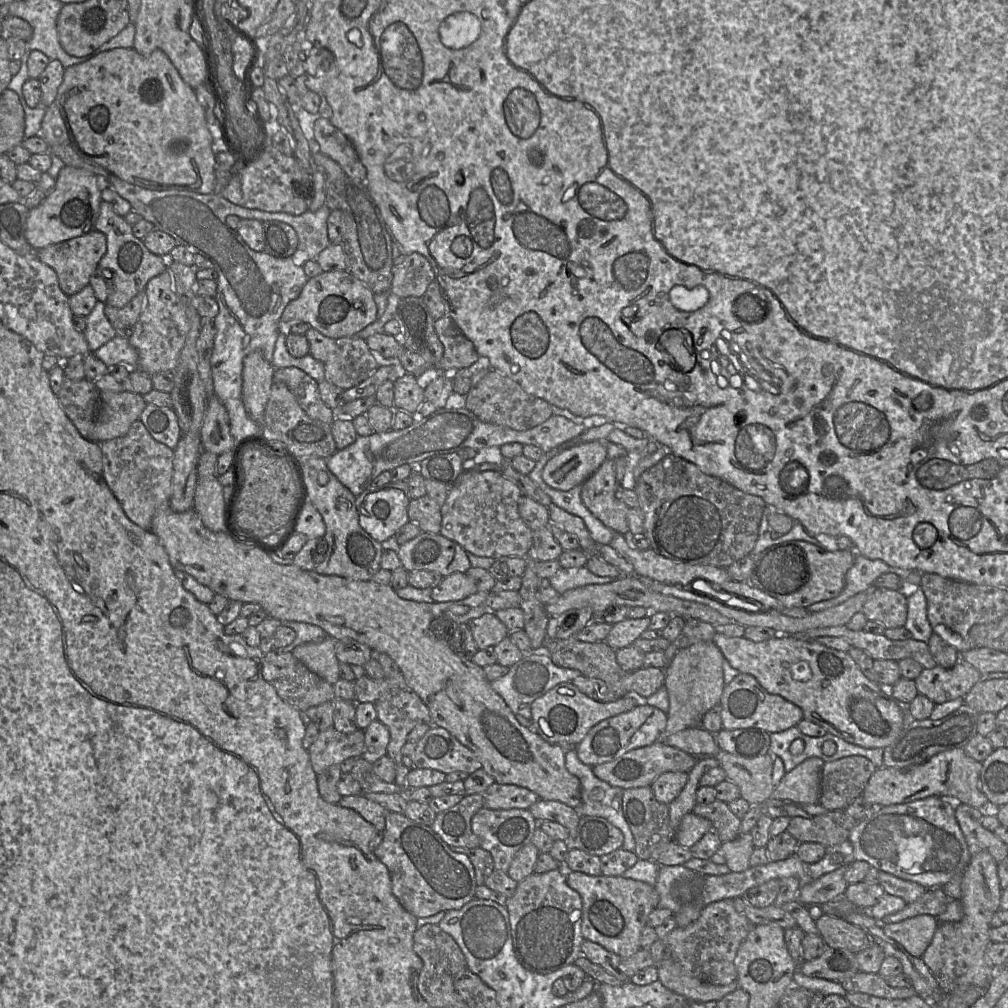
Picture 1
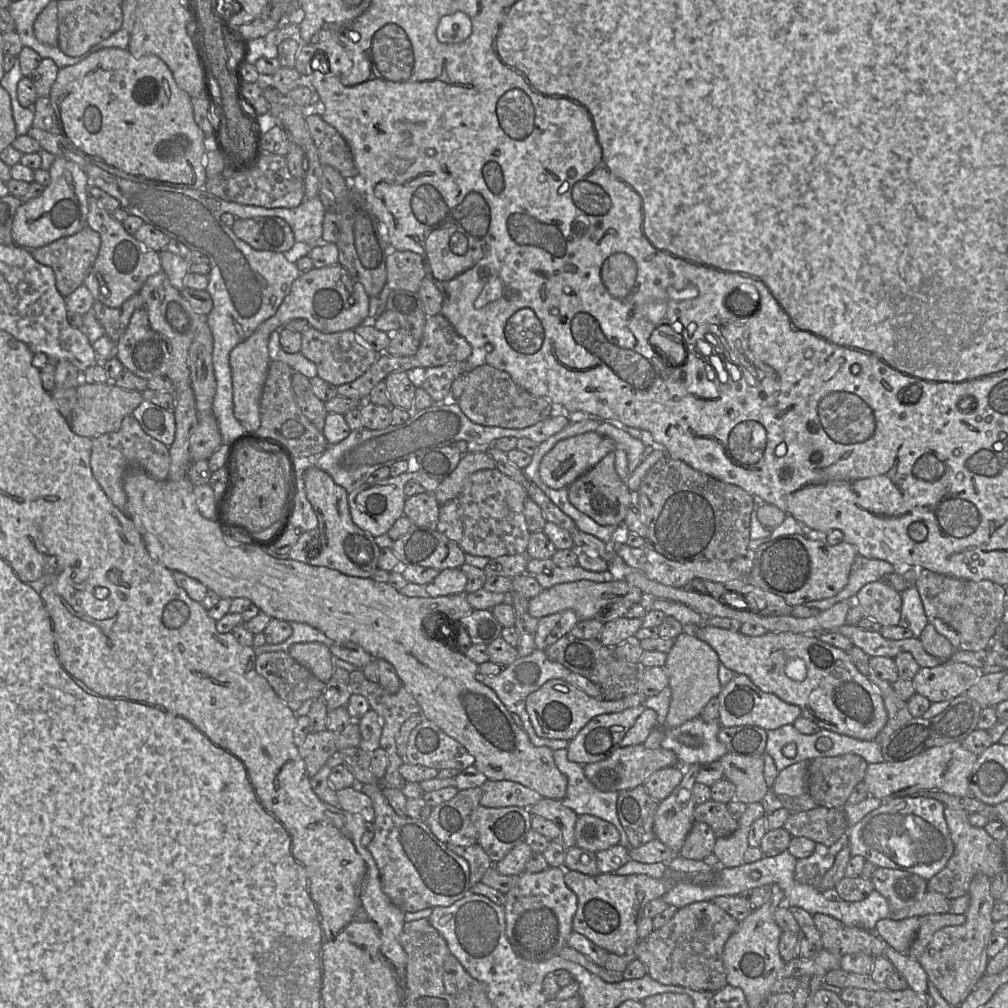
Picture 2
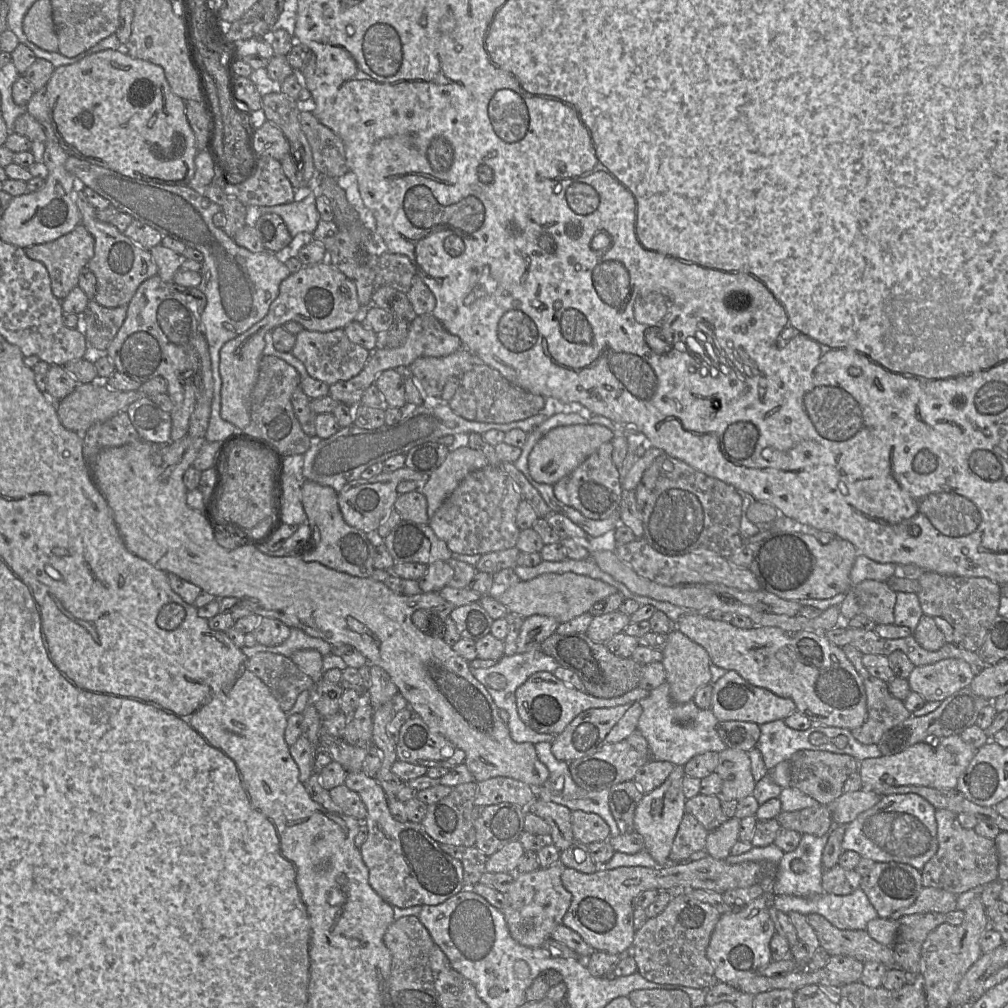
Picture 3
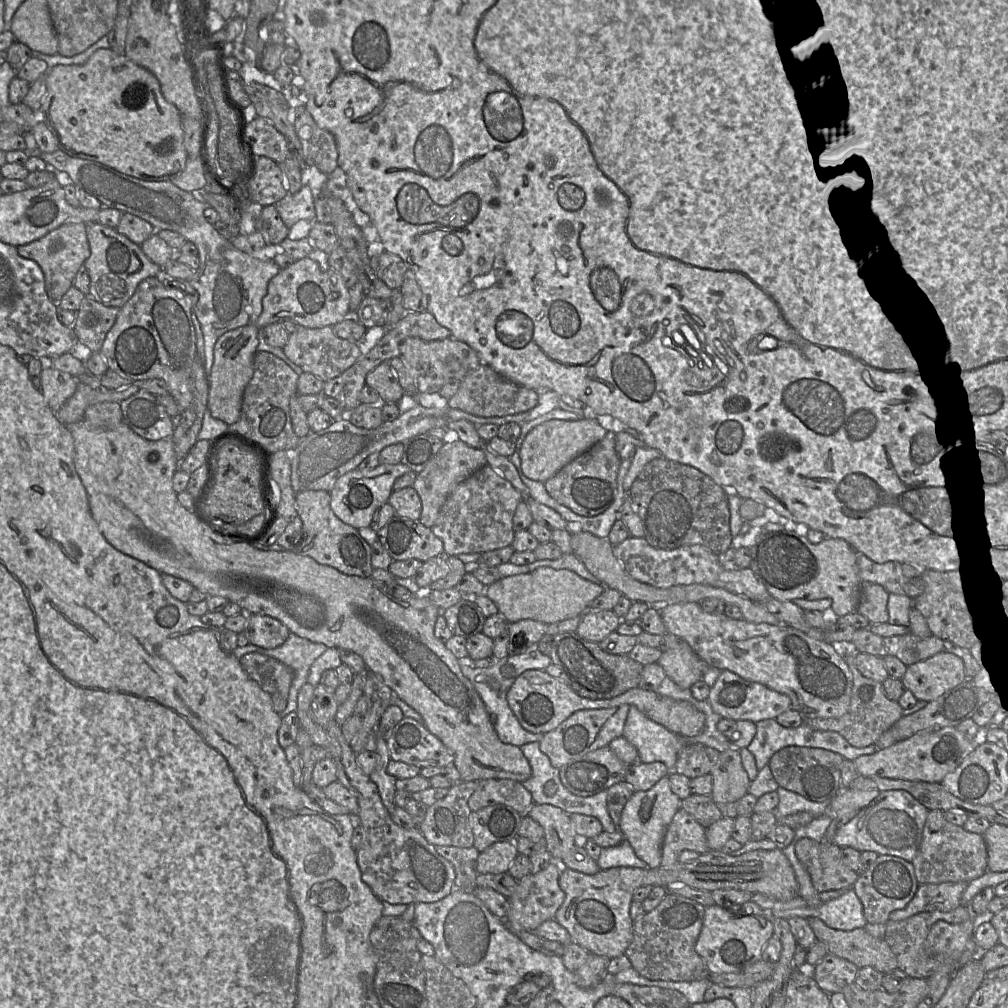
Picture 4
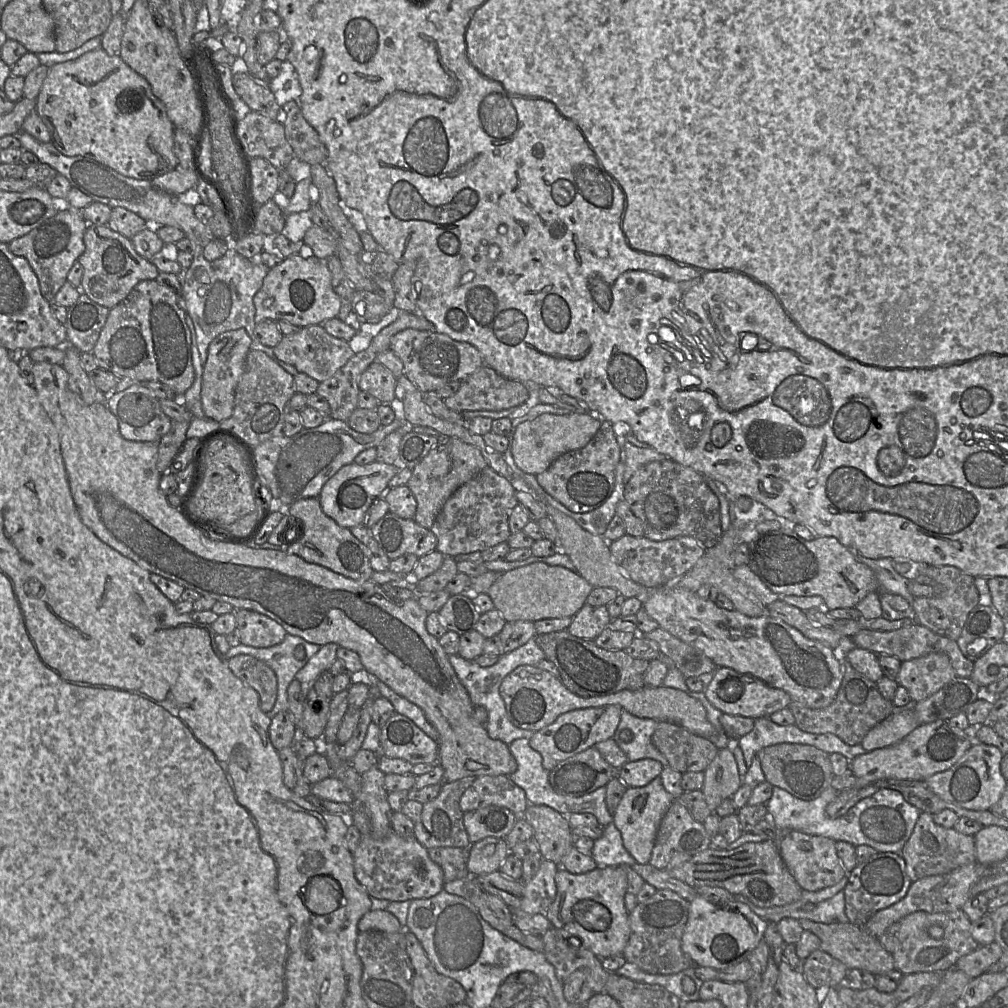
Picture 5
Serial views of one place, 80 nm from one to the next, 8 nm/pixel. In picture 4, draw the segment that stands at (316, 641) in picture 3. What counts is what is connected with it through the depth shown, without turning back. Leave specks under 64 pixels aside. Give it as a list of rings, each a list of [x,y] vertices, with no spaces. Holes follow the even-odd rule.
[[[290,632],[285,642],[278,647],[262,648],[248,644],[243,647],[238,646],[232,651],[232,654],[240,659],[247,653],[260,653],[280,661],[291,668],[294,673],[290,688],[299,690],[307,681],[312,663],[323,654],[327,648],[325,644],[312,642]]]

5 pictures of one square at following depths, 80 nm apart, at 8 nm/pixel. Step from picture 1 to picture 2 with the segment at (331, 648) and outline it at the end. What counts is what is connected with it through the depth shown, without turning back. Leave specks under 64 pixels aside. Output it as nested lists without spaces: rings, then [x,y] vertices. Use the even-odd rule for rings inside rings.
[[[319,642],[296,643],[290,647],[288,653],[320,681],[327,683],[332,679],[335,669],[333,655],[325,644]]]

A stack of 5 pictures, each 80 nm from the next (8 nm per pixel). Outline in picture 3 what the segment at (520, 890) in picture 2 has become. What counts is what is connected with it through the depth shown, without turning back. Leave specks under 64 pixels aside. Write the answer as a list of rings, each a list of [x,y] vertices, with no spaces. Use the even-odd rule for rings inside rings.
[[[554,864],[546,869],[515,874],[515,879],[505,893],[503,913],[511,937],[520,945],[530,948],[540,948],[545,941],[551,939],[554,929],[562,924],[572,895],[565,889],[561,874],[565,867]]]

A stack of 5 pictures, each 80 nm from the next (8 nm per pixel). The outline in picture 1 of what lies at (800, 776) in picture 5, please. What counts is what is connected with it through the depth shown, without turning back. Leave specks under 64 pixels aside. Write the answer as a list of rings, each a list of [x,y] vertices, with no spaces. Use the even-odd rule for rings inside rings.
[[[848,756],[825,762],[820,780],[819,804],[829,810],[844,810],[865,787],[877,767],[864,756]]]

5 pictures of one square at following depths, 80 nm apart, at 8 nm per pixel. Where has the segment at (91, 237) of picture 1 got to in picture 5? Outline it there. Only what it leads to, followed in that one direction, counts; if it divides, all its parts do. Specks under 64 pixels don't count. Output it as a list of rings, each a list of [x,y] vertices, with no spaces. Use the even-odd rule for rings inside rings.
[[[65,200],[60,201],[60,210],[29,233],[8,243],[9,250],[16,256],[25,258],[37,275],[41,294],[48,302],[54,298],[67,281],[73,264],[85,250],[84,232],[88,223],[81,214],[69,209]]]

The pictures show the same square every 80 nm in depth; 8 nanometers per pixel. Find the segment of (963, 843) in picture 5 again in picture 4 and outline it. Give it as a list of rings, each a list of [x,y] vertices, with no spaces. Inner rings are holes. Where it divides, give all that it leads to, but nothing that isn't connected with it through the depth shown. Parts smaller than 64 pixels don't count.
[[[930,810],[924,825],[922,840],[913,864],[920,884],[943,882],[970,882],[988,871],[988,855],[982,834],[966,831],[950,823],[941,810]]]

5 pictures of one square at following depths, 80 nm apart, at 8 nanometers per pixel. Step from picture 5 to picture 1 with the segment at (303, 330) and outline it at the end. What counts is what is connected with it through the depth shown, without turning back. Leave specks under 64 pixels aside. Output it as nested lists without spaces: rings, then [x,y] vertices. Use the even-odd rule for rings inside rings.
[[[309,327],[304,335],[309,342],[309,354],[324,364],[325,380],[343,390],[359,384],[378,367],[376,355],[369,348],[366,340],[358,336],[331,338],[312,327]]]

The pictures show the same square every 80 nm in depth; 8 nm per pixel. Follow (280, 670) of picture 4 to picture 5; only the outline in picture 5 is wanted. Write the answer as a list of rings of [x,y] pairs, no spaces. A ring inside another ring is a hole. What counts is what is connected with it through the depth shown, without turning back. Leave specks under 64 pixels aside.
[[[238,654],[227,660],[233,674],[259,695],[260,708],[268,713],[274,706],[278,681],[275,672],[264,662],[250,655]]]

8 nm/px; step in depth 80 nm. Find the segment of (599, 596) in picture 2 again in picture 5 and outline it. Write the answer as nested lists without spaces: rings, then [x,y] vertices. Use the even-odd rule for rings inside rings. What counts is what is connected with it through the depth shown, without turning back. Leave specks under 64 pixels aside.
[[[536,562],[500,574],[487,595],[506,622],[536,622],[543,619],[573,617],[584,606],[593,588],[576,571]]]

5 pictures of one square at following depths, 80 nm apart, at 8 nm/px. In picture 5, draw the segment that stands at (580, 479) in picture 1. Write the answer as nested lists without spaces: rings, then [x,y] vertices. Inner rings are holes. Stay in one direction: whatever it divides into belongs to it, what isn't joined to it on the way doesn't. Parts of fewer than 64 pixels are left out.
[[[544,413],[520,423],[510,442],[510,451],[516,465],[523,472],[538,475],[562,454],[584,447],[598,432],[602,419],[593,413]]]

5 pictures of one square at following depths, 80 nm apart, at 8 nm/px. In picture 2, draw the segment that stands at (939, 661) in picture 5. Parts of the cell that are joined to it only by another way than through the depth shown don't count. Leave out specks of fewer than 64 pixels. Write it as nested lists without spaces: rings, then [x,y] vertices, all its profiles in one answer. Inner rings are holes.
[[[948,659],[934,667],[920,667],[912,683],[918,694],[933,703],[950,701],[965,693],[979,676],[974,667]]]

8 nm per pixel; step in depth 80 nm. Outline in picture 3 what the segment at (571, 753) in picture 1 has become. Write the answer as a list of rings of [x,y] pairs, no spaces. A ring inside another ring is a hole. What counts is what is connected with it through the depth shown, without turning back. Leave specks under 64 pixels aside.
[[[549,742],[536,743],[534,746],[538,758],[547,766],[549,770],[548,780],[541,787],[535,789],[538,799],[563,805],[569,808],[572,812],[579,810],[595,813],[603,818],[609,825],[611,837],[618,836],[621,832],[609,807],[610,790],[604,789],[601,791],[587,791],[579,787],[571,776],[569,764],[565,761],[558,760],[554,756],[551,750],[551,744]]]

